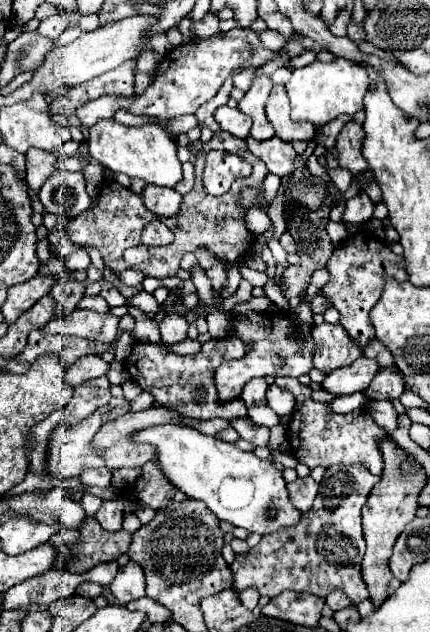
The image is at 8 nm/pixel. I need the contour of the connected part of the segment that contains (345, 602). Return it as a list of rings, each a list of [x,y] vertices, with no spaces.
[[[336,590],[336,592],[330,592],[330,594],[326,596],[326,604],[328,604],[332,610],[342,610],[342,608],[348,608],[352,602],[348,600],[346,594],[342,594],[340,590]]]

